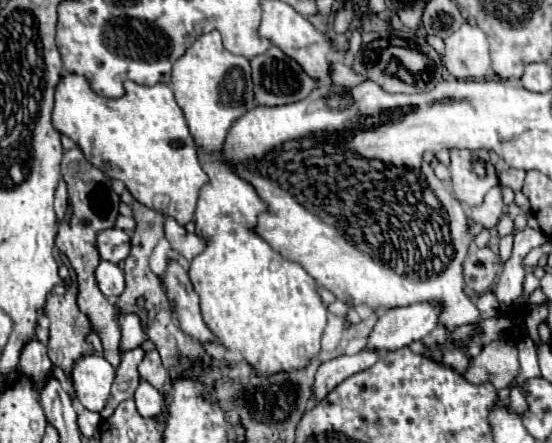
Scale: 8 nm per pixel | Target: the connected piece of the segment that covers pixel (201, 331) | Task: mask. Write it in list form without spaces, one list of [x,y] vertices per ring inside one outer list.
[[[170,262],[166,268],[166,282],[164,282],[166,296],[174,302],[174,312],[178,316],[178,324],[182,332],[196,338],[200,344],[216,342],[216,336],[206,326],[202,314],[200,314],[200,302],[198,294],[194,292],[188,272],[182,270],[178,262]]]

